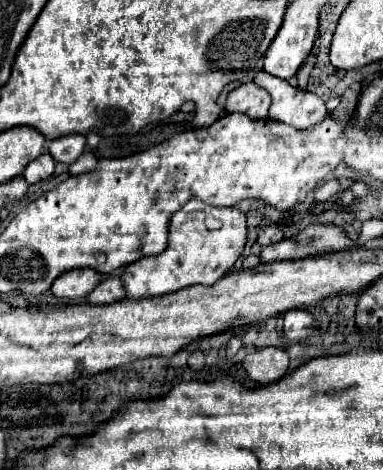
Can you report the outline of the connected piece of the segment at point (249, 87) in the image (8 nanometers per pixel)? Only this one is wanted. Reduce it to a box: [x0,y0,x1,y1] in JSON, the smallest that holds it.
[225,83,269,119]

